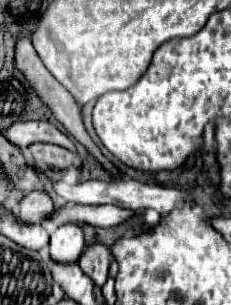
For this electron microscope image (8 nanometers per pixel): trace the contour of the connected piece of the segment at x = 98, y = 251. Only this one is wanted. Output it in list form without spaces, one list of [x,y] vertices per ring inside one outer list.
[[[92,243],[84,249],[84,253],[78,259],[82,271],[96,283],[104,285],[108,277],[108,265],[110,265],[110,249],[102,243]]]

